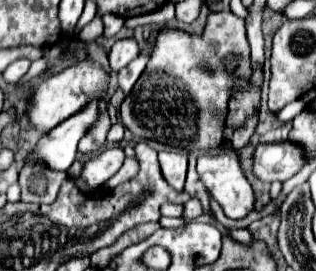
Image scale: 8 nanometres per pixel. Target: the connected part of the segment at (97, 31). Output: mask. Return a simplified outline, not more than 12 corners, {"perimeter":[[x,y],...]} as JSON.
{"perimeter":[[94,17],[82,31],[80,41],[90,43],[104,31],[102,19]]}

